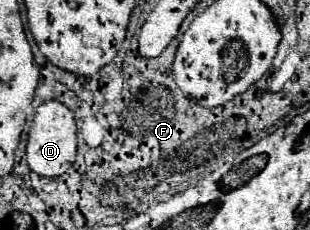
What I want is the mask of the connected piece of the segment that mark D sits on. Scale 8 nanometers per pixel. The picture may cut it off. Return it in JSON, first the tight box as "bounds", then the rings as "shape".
{"bounds":[25,100,77,178],"shape":[[[45,100],[37,108],[35,118],[29,126],[25,150],[27,150],[27,164],[35,174],[43,178],[55,178],[65,174],[73,166],[77,152],[77,126],[73,112],[57,100]]]}

